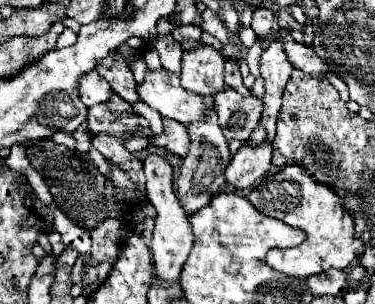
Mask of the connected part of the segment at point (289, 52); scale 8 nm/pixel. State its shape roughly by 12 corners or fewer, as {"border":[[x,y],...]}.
{"border":[[282,36],[288,62],[304,74],[322,78],[330,72],[312,48]]}

